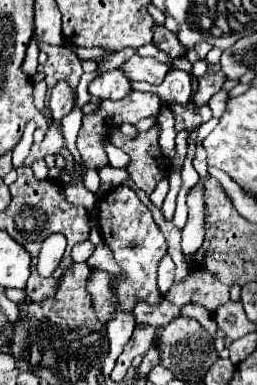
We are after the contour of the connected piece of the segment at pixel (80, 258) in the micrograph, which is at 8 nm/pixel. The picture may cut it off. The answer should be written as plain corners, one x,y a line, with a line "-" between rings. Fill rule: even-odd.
81,242
73,248
71,256
73,256
73,262
87,262
87,258
93,254
95,246
91,242

